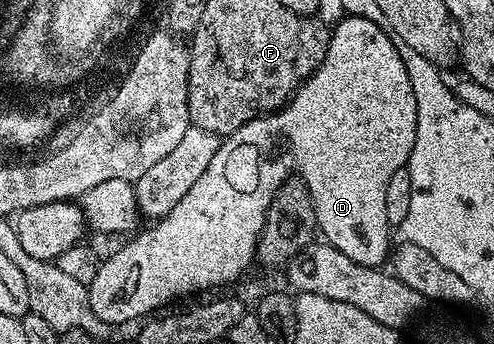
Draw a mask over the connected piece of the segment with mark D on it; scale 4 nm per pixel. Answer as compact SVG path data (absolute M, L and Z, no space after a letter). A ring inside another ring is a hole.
M341 18L331 31L322 64L297 88L283 110L252 118L245 126L227 135L218 152L214 152L214 160L206 164L206 172L194 180L190 192L170 208L166 217L153 221L149 225L152 227L142 231L137 238L129 237L125 246L118 247L105 262L103 259L97 265L94 280L87 283L94 316L109 324L135 323L164 308L159 306L175 298L237 281L241 275L236 270L236 250L256 246L270 200L276 189L289 181L291 174L288 173L292 169L301 174L297 175L310 192L319 233L328 237L329 244L341 254L341 259L357 266L383 267L390 254L386 188L390 185L390 176L407 167L416 139L417 120L414 88L410 88L410 76L406 64L402 64L402 56L398 56L398 48L394 48L392 34L369 18ZM276 138L284 145L281 154L276 154Z

